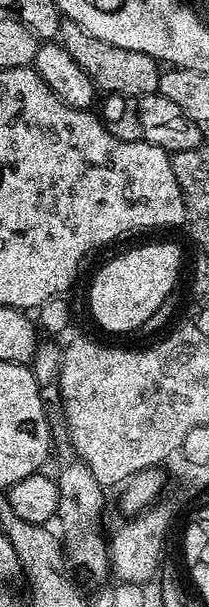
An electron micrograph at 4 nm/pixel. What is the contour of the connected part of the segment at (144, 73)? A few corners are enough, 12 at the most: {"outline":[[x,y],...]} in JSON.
{"outline":[[80,23],[57,40],[95,90],[135,99],[157,93],[163,70],[144,51],[96,39]]}

